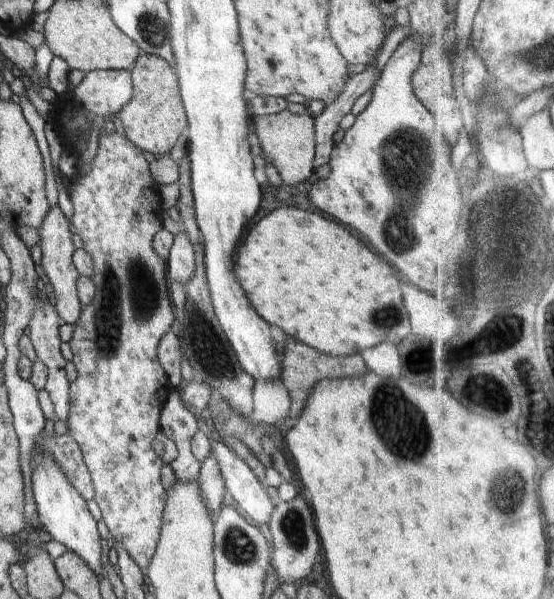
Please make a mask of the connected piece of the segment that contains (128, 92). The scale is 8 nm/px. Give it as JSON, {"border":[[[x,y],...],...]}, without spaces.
{"border":[[[94,70],[75,87],[75,97],[84,110],[105,119],[119,114],[133,96],[127,70]]]}

